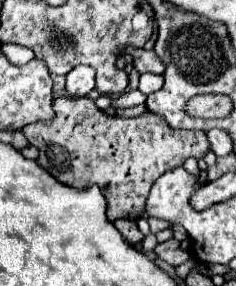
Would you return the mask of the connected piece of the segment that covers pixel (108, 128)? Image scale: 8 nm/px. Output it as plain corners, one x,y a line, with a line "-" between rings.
58,96
52,100
56,116
46,122
32,122
22,128
32,146
40,150
38,164
54,178
74,188
98,184
108,202
108,220
136,220
144,214
146,198
152,184
186,158
204,158
210,142
202,130
174,130
154,112
138,118
114,118
100,112
92,98

